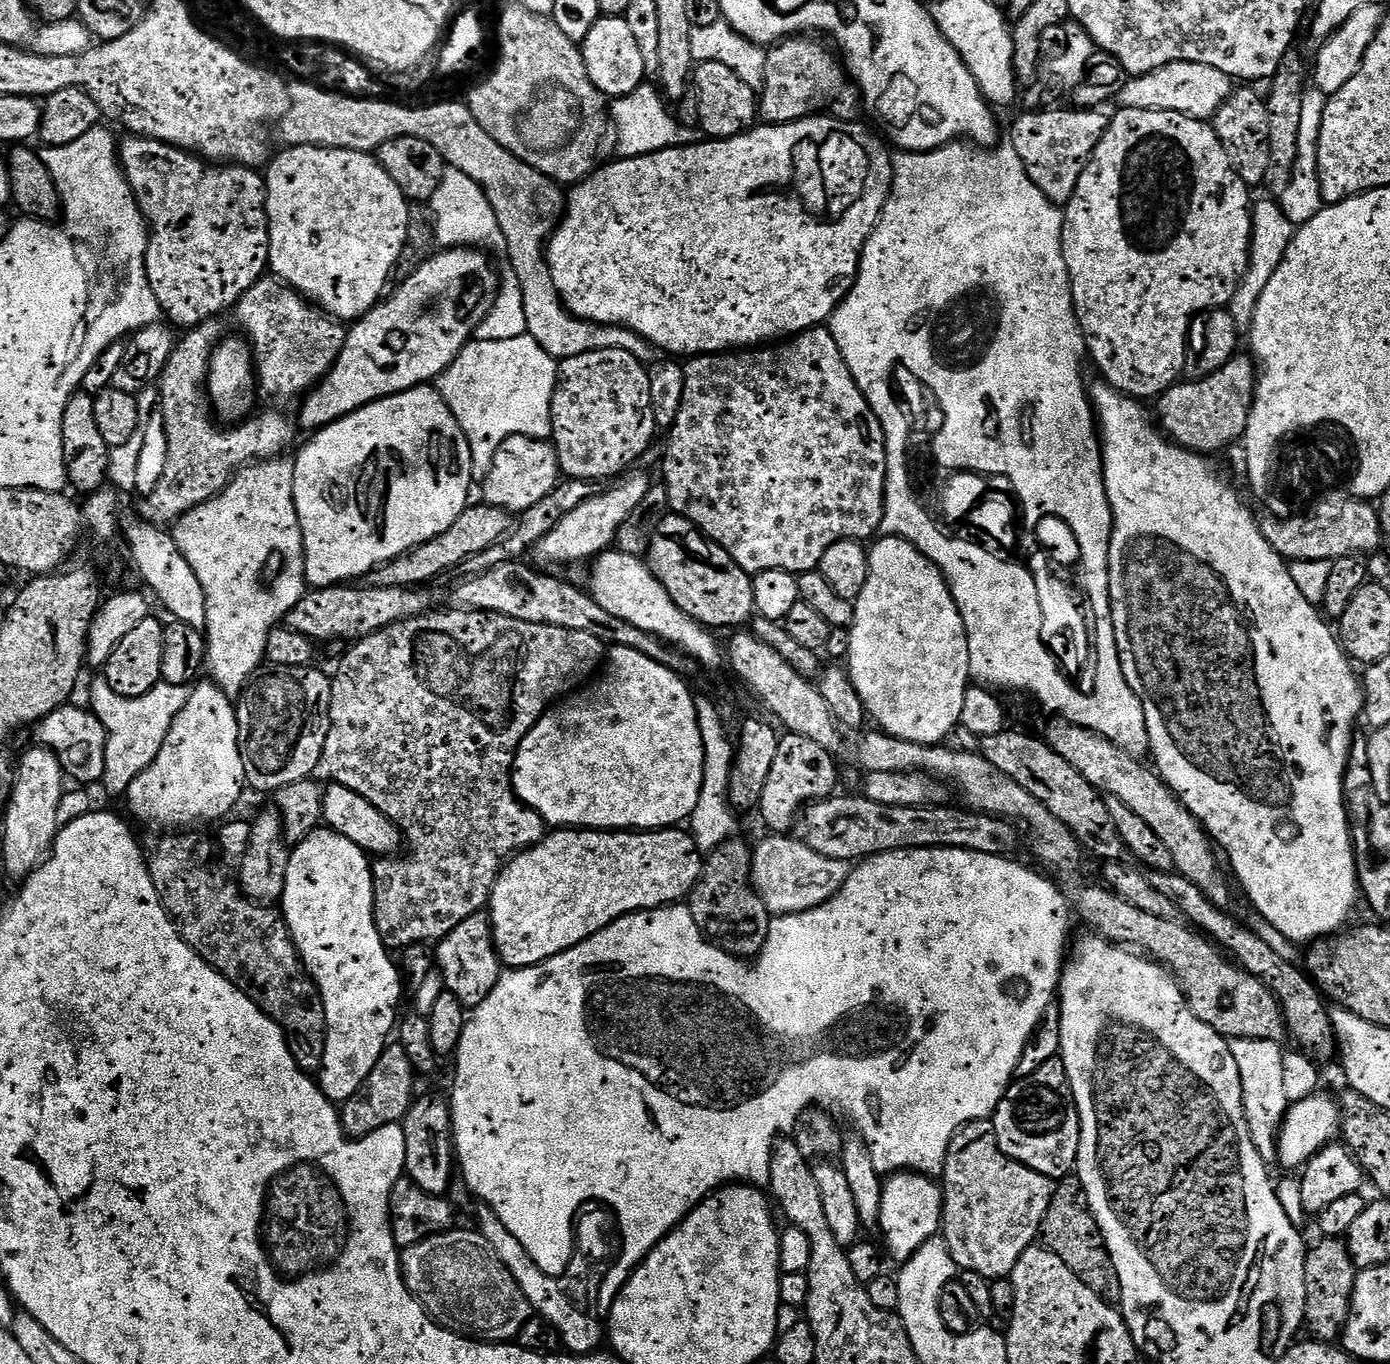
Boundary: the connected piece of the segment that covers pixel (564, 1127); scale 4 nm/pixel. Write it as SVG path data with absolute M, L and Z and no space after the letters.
M903 848L893 852L883 852L877 856L869 856L861 860L852 869L852 873L846 878L842 890L834 894L832 900L828 900L822 906L814 910L800 912L797 916L777 916L769 923L766 946L754 963L739 956L729 956L727 952L716 947L707 936L701 932L700 927L694 922L692 911L683 903L673 904L667 908L651 908L649 912L629 912L628 915L618 918L610 926L598 930L590 938L586 938L578 946L558 954L554 958L544 960L541 964L535 964L529 968L514 968L505 971L501 975L498 986L490 990L490 998L482 1002L474 1009L464 1021L460 1045L454 1053L456 1060L456 1077L452 1080L452 1096L450 1095L450 1107L452 1110L452 1143L454 1156L458 1161L458 1172L462 1175L463 1183L467 1184L468 1191L476 1196L498 1218L502 1218L502 1226L526 1246L526 1254L542 1266L542 1270L548 1268L560 1268L560 1262L564 1262L564 1252L570 1250L570 1221L572 1221L572 1208L580 1204L583 1196L604 1196L605 1202L611 1202L618 1206L620 1221L626 1226L626 1238L628 1240L628 1252L622 1254L622 1266L626 1262L638 1258L645 1258L650 1250L668 1233L673 1232L692 1213L692 1210L700 1205L707 1196L712 1195L718 1188L737 1182L747 1182L752 1186L767 1185L770 1178L770 1154L772 1145L785 1134L791 1133L803 1112L809 1108L823 1108L833 1113L845 1112L852 1119L855 1131L858 1133L870 1152L870 1162L874 1162L874 1170L882 1174L895 1174L897 1172L914 1172L922 1176L936 1178L944 1171L946 1154L950 1150L950 1142L964 1125L975 1120L989 1119L995 1113L997 1106L1002 1102L1008 1085L1013 1083L1015 1067L1022 1057L1023 1048L1032 1040L1033 1033L1039 1022L1044 1017L1044 1011L1053 1004L1060 986L1060 973L1064 971L1066 963L1066 945L1068 940L1068 912L1070 916L1070 904L1065 893L1047 875L1039 876L1020 864L1015 864L1015 859L1002 856L987 856L970 850L958 850L957 848Z

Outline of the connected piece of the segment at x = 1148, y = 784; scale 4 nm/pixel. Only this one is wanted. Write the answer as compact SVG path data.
M1052 718L1048 724L1046 739L1055 752L1062 754L1090 786L1094 786L1104 796L1113 796L1122 802L1122 806L1130 806L1158 838L1162 838L1166 850L1174 854L1174 869L1179 875L1190 878L1195 886L1203 890L1219 906L1227 905L1228 884L1224 881L1222 873L1216 869L1216 856L1212 853L1213 841L1206 833L1206 829L1196 816L1180 803L1175 792L1164 783L1164 780L1151 767L1144 765L1143 759L1126 754L1114 742L1110 742L1105 736L1099 736L1090 728L1084 728L1080 724L1071 724L1063 718Z

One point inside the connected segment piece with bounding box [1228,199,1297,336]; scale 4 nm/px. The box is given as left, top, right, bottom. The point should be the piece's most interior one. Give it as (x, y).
(1272, 233)

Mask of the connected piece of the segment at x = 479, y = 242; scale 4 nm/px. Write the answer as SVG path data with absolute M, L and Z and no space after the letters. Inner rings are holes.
M456 168L445 171L438 190L430 201L432 212L436 215L436 240L441 249L466 248L469 246L483 246L485 249L503 249L504 235L498 226L498 218L486 198L486 194L474 182L474 178L466 178Z

